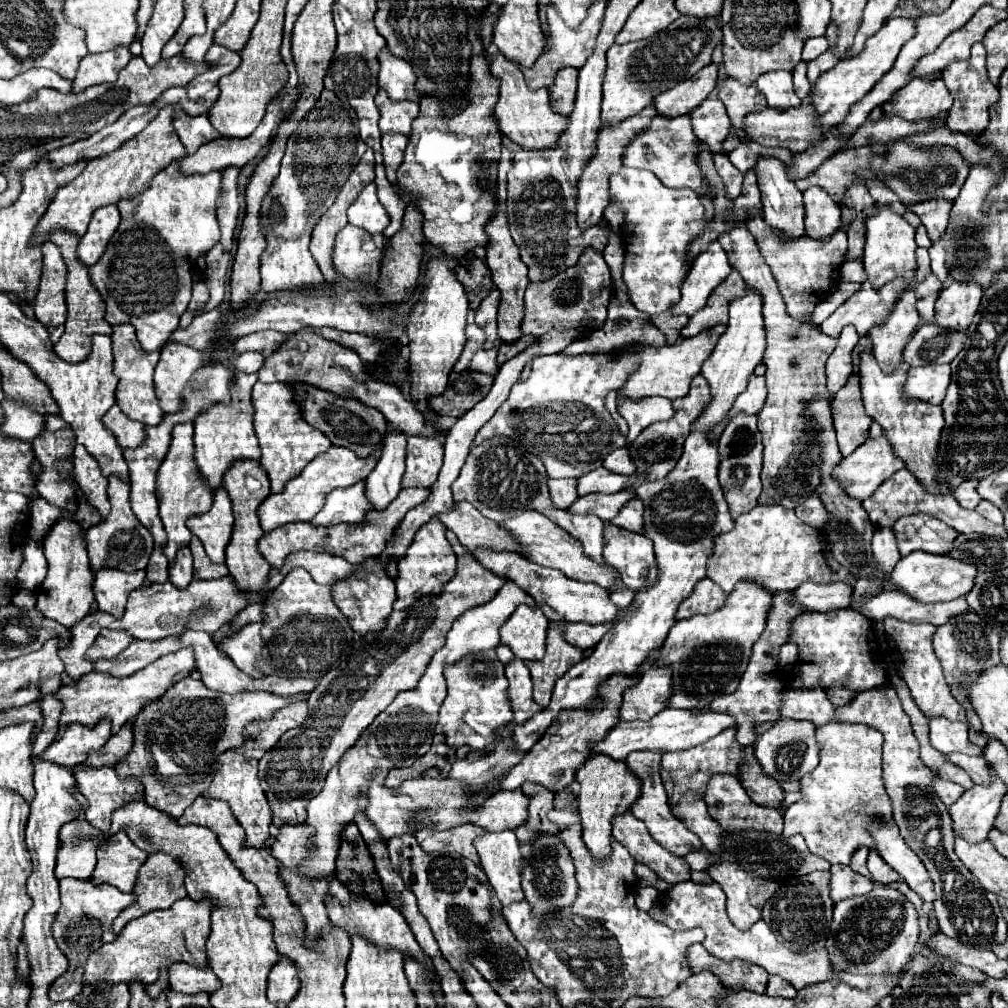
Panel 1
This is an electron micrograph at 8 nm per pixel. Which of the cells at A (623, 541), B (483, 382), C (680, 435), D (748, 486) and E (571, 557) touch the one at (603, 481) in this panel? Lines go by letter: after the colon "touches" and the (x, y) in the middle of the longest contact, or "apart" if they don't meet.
A: apart
B: apart
C: touches (636, 480)
D: apart
E: apart

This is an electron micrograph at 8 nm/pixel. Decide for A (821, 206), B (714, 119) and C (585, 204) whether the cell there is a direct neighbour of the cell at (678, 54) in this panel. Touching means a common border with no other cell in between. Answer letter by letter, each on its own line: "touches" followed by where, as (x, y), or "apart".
A: apart
B: apart
C: touches (627, 118)

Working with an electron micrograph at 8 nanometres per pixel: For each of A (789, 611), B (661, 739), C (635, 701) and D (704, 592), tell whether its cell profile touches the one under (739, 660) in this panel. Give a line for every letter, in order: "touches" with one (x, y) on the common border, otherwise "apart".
A: touches (750, 656)
B: touches (679, 708)
C: touches (672, 679)
D: touches (705, 613)

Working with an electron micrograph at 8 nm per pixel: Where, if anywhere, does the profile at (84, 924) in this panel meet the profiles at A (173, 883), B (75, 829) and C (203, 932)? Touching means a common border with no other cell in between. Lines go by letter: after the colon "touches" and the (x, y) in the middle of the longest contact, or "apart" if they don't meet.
A: touches (120, 912)
B: touches (74, 878)
C: touches (90, 954)

